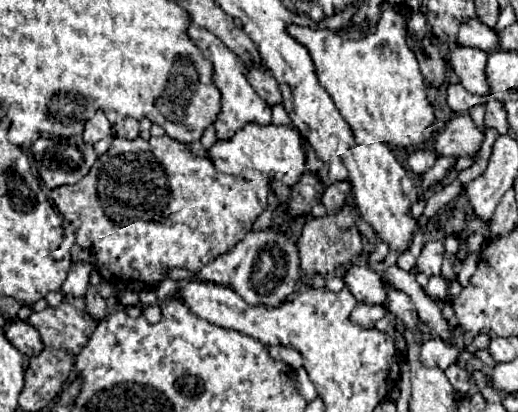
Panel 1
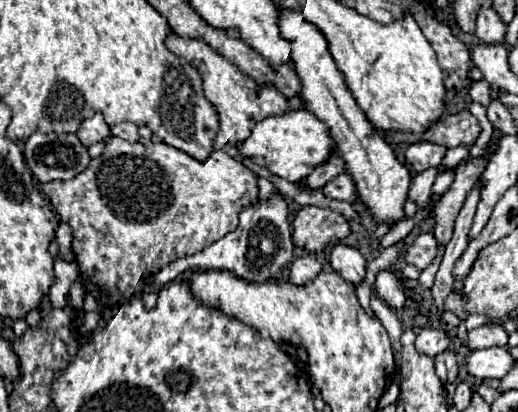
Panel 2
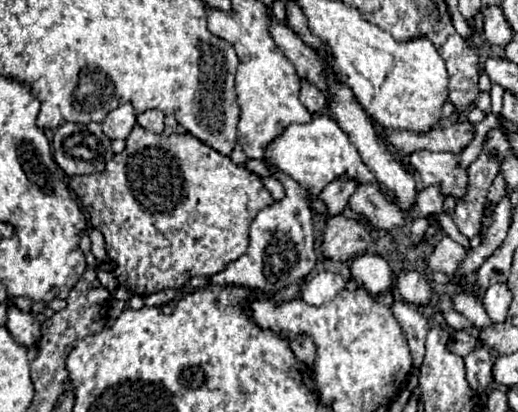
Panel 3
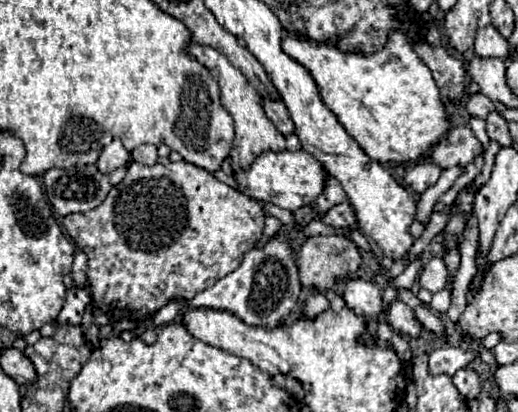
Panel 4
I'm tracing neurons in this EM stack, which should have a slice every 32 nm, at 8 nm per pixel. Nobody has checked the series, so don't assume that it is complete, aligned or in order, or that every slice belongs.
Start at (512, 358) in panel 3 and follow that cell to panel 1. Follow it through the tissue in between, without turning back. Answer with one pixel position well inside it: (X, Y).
(514, 377)

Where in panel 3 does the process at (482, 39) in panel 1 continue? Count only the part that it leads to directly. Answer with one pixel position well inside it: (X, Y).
(497, 30)

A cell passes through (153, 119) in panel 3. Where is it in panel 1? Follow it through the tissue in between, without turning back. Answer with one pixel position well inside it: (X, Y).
(129, 129)

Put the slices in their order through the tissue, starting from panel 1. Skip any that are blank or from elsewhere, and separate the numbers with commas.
1, 4, 2, 3

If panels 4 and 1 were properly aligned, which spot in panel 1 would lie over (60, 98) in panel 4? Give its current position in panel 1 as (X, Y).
(48, 71)

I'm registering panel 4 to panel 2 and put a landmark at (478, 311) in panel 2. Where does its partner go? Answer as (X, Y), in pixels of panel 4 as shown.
(497, 328)

